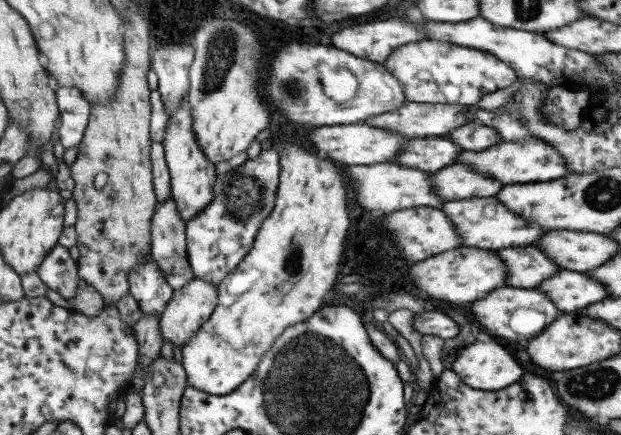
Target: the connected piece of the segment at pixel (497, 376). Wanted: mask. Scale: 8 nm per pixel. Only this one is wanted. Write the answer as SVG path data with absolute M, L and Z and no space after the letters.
M493 338L491 342L475 341L458 353L452 369L463 378L463 382L479 390L498 391L518 383L525 376L525 368L519 364L519 360L515 360L511 352L495 340L497 338Z

